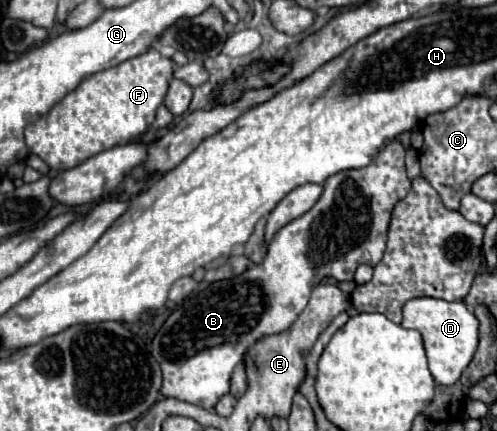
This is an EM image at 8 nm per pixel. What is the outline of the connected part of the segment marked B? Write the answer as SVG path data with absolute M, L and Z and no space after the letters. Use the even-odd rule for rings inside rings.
M398 141L388 143L388 145L378 153L378 157L372 161L372 165L368 165L368 167L364 167L364 169L348 169L348 171L342 171L342 173L332 175L332 177L324 183L324 193L322 193L322 197L318 199L318 203L316 203L308 213L304 213L302 217L290 221L288 225L284 225L284 227L274 235L274 239L272 239L270 245L268 245L266 259L264 259L260 265L252 265L248 271L244 271L244 273L238 275L238 277L232 277L232 279L226 279L226 281L218 281L218 283L210 283L210 285L204 287L202 291L198 291L198 293L194 293L192 297L188 297L188 299L186 299L186 301L164 321L164 325L160 327L160 331L156 333L156 337L152 339L152 357L160 363L162 379L164 379L162 389L160 389L162 395L164 395L164 397L174 397L174 399L180 399L180 401L186 401L186 403L192 403L192 405L202 405L204 409L212 409L212 407L218 403L218 399L220 399L222 395L230 393L230 377L232 377L232 371L234 371L236 363L244 359L246 351L248 351L258 339L262 339L262 337L266 337L266 335L276 335L276 333L288 331L290 325L296 321L296 317L304 311L304 307L306 307L306 303L308 303L308 297L310 297L310 291L314 289L314 285L318 285L318 283L320 283L322 279L326 279L326 277L334 277L336 281L352 281L352 279L354 279L354 271L356 271L358 265L366 263L366 265L374 267L374 265L380 263L380 259L382 259L382 255L384 255L384 249L386 249L386 233L388 233L390 213L392 213L394 205L396 205L400 199L406 197L408 189L410 189L410 179L406 177L406 167L404 167L404 147L402 147Z

